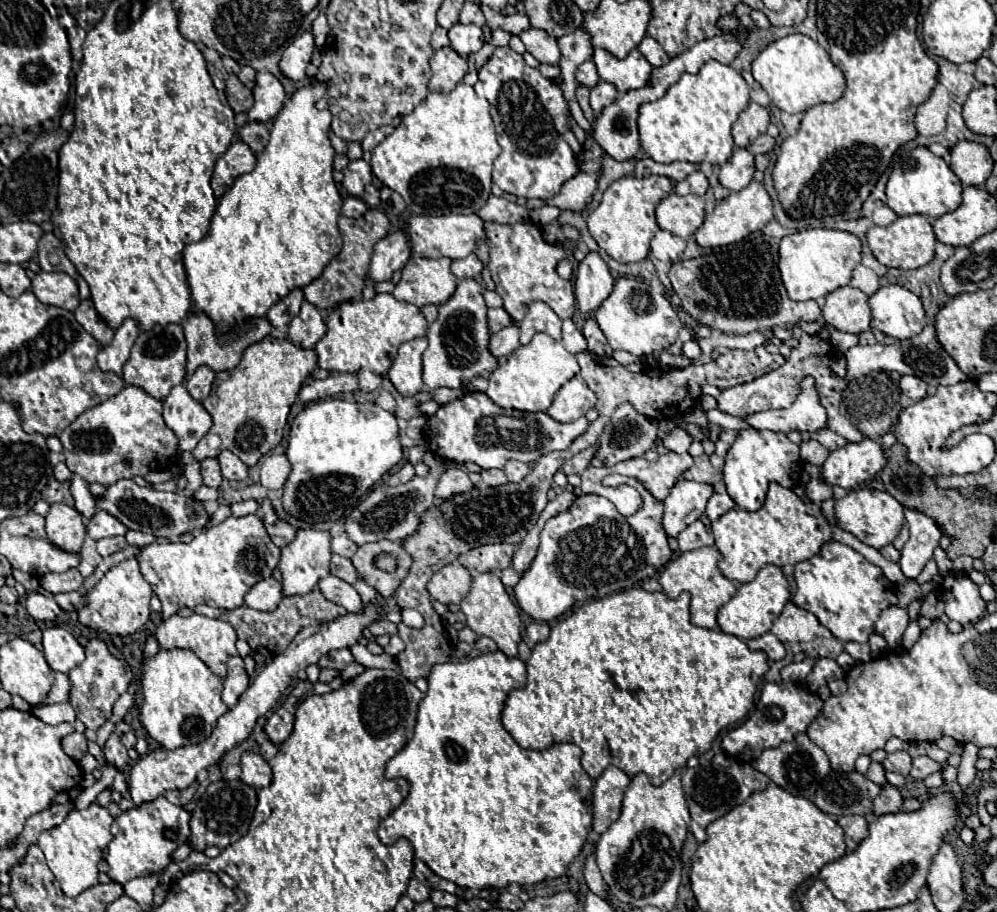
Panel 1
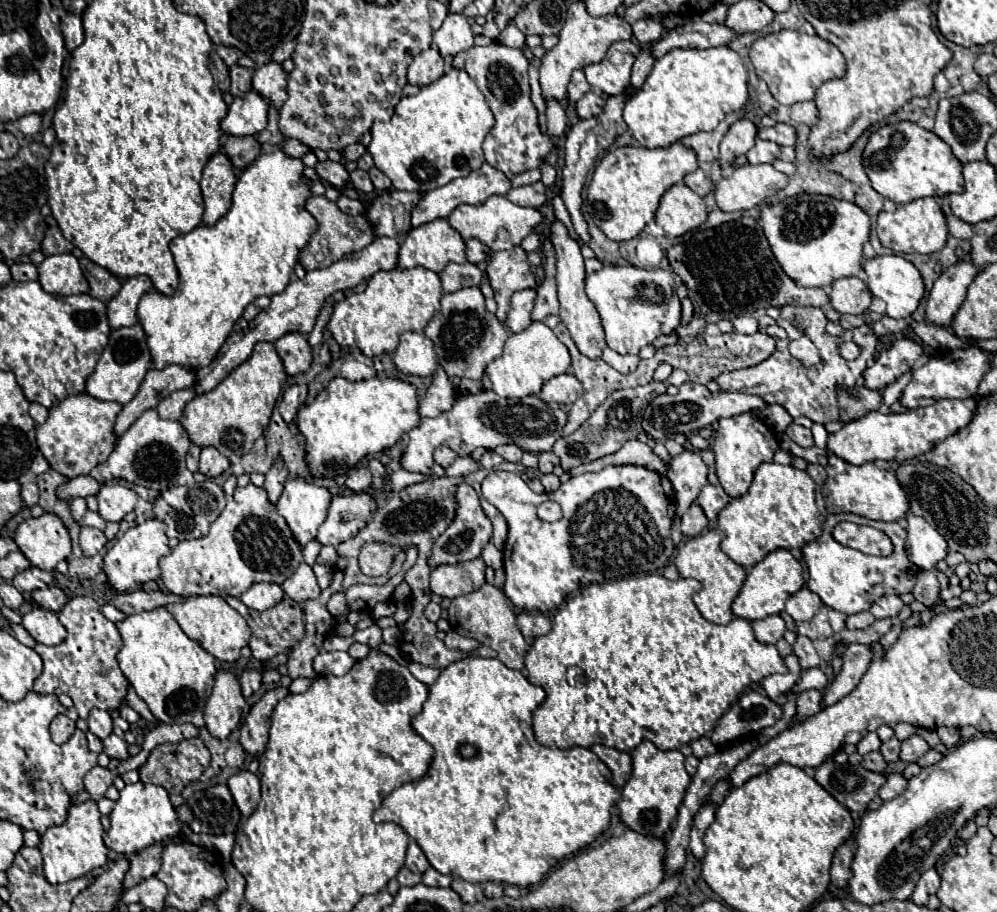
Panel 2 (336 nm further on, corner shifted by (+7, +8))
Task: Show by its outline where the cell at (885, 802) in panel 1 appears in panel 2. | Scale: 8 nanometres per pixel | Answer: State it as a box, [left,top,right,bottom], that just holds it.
[862,751,886,773]

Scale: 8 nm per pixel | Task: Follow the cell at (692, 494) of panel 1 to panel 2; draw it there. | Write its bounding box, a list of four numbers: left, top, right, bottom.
[666,451,708,517]

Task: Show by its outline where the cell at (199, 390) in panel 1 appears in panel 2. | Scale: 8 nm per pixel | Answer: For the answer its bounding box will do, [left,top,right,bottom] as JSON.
[156,389,196,421]

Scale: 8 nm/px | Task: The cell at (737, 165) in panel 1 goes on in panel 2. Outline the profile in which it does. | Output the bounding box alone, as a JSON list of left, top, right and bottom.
[746,139,780,165]

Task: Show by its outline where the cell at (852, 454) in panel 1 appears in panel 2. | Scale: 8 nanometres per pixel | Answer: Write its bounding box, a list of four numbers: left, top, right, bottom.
[828,399,978,465]

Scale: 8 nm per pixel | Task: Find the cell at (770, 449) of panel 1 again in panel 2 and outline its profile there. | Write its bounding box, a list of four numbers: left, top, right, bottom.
[712,413,778,497]

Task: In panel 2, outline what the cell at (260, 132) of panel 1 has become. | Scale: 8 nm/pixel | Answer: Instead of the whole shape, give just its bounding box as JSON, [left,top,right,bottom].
[222,135,260,171]

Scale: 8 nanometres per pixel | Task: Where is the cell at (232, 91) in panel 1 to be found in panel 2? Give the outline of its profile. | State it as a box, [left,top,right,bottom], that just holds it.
[230,65,254,97]

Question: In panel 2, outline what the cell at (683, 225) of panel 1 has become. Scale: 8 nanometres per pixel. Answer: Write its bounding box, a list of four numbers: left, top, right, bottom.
[656,183,708,237]

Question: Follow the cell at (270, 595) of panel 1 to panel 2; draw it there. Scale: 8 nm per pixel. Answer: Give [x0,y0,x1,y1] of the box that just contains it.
[240,583,284,611]

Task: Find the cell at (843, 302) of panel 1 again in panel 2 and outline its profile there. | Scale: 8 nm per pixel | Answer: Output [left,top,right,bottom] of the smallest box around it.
[830,277,872,315]

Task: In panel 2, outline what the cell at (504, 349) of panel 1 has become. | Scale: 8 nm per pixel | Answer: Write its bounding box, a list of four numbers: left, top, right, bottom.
[506,289,536,333]

